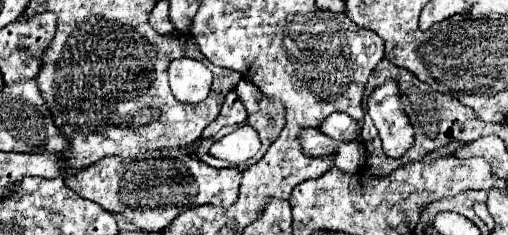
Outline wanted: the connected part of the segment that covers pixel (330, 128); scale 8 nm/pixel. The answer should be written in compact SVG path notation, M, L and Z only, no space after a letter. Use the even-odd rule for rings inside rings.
M333 113L327 117L327 123L323 123L321 133L329 135L335 141L359 141L361 137L361 125L355 123L349 115L345 113Z

